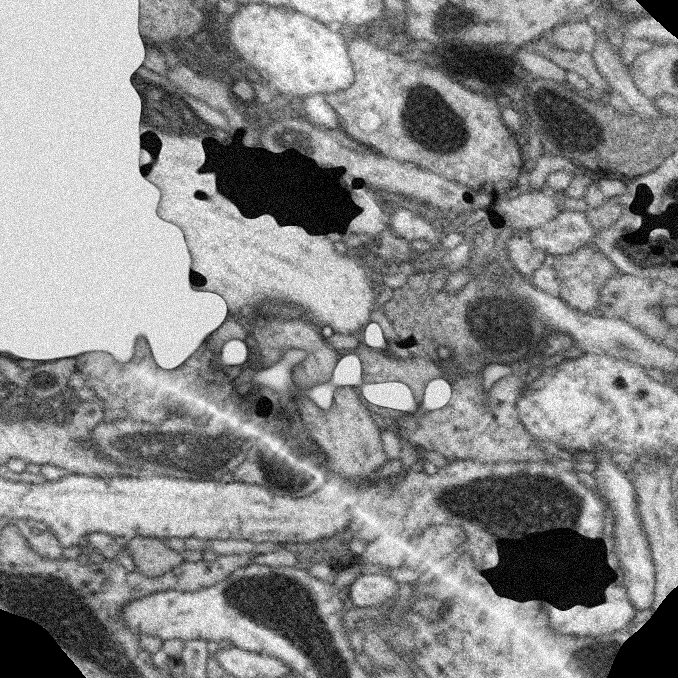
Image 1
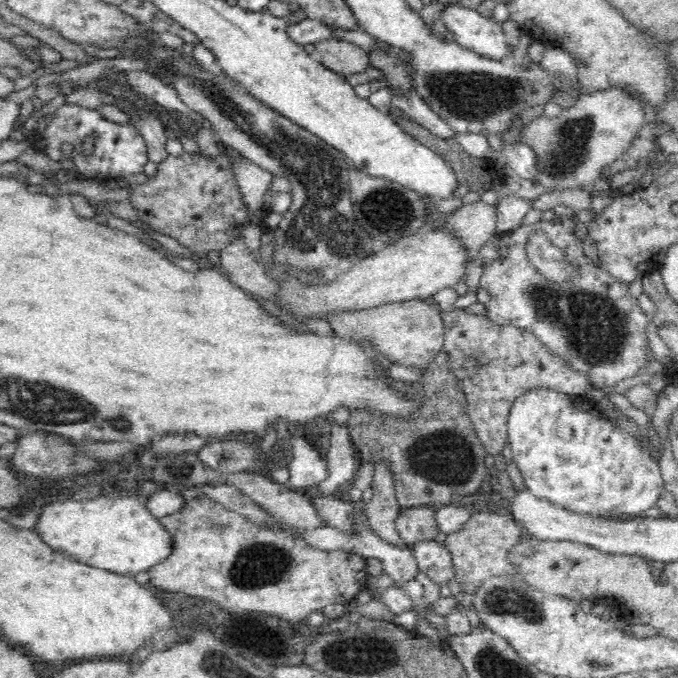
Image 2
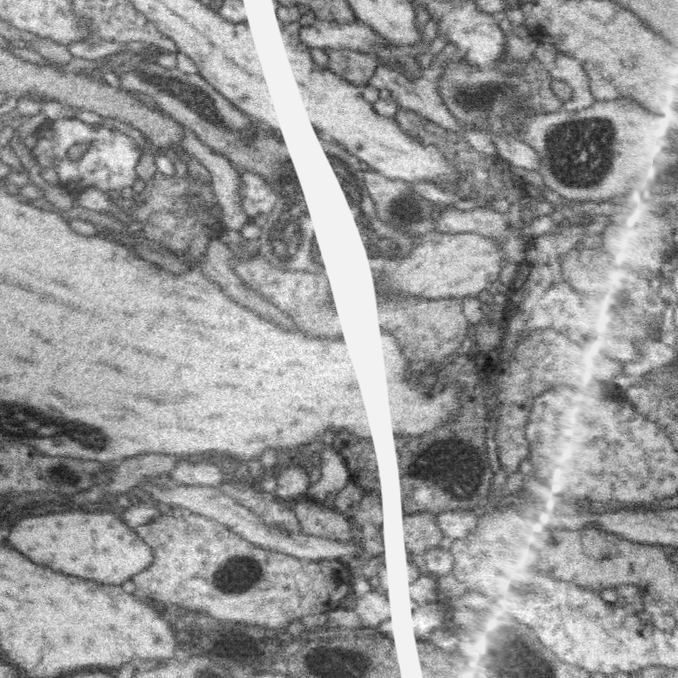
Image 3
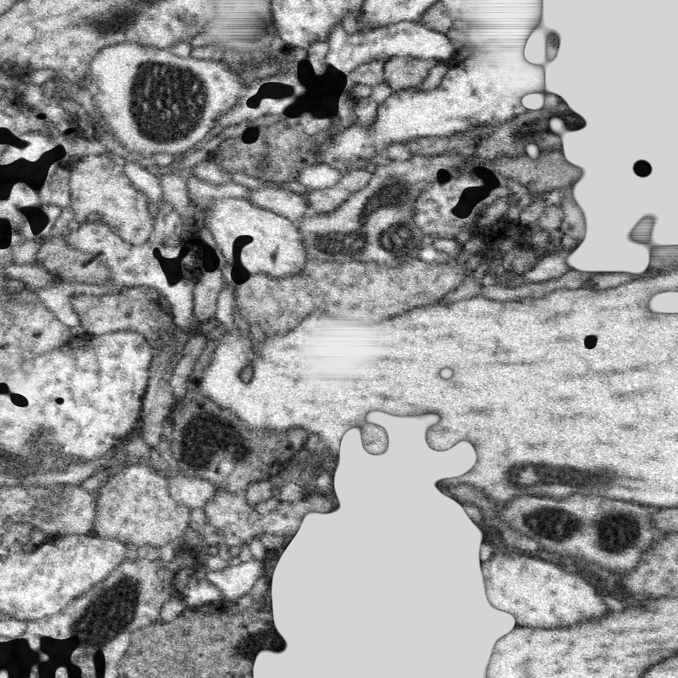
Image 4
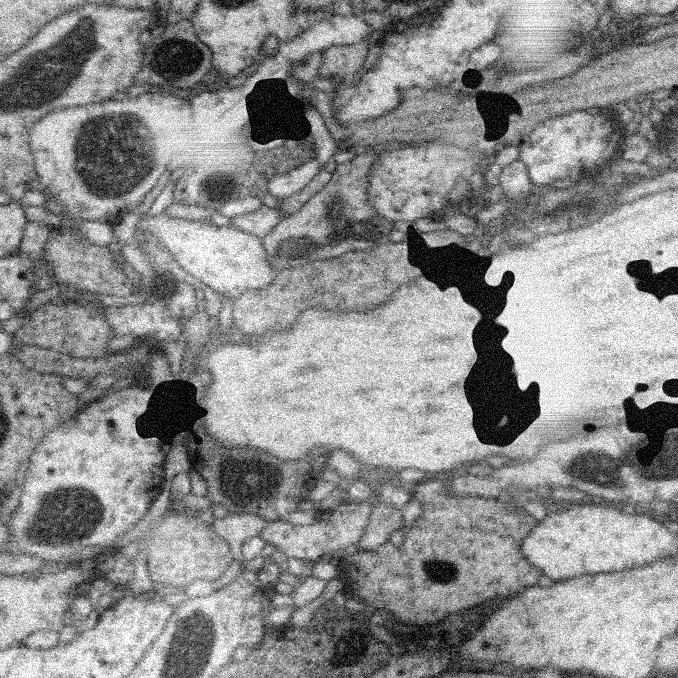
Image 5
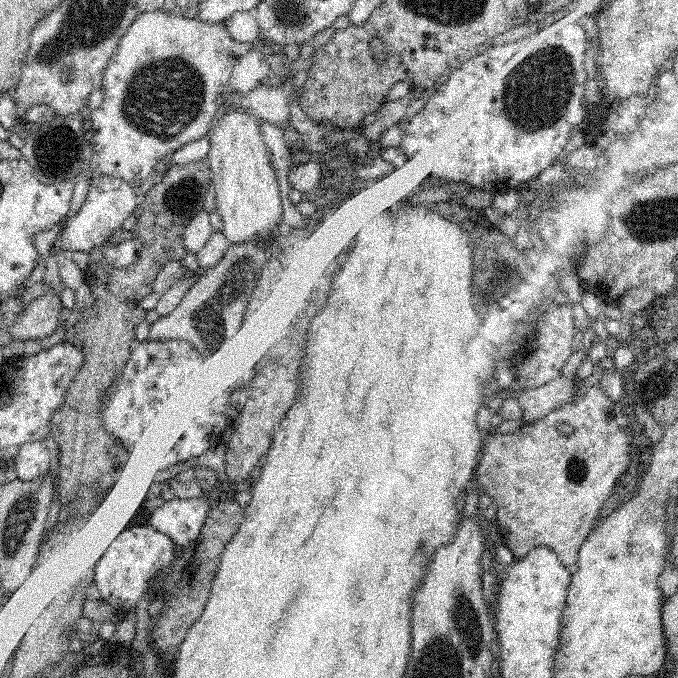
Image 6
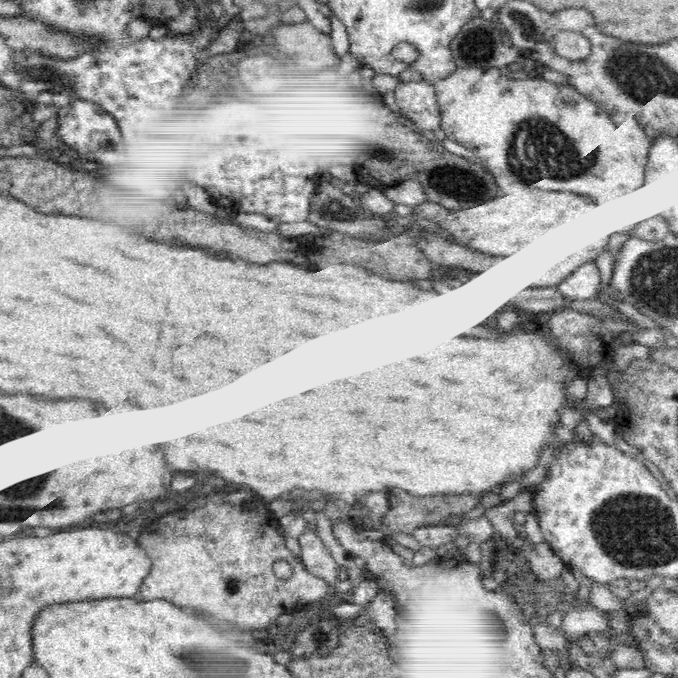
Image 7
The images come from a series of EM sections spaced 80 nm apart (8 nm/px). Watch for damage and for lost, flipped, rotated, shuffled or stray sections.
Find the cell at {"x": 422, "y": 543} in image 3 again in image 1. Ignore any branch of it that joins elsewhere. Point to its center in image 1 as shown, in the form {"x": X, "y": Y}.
{"x": 522, "y": 253}

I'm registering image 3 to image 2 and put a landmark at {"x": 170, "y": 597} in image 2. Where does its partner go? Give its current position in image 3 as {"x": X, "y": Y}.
{"x": 159, "y": 605}

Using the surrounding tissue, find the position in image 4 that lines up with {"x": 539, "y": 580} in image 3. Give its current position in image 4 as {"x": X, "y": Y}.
{"x": 99, "y": 538}

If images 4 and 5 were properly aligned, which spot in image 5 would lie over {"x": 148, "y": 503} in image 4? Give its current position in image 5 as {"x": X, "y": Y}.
{"x": 194, "y": 545}

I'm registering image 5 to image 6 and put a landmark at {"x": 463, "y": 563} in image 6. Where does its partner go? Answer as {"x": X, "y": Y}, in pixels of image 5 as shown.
{"x": 551, "y": 470}

